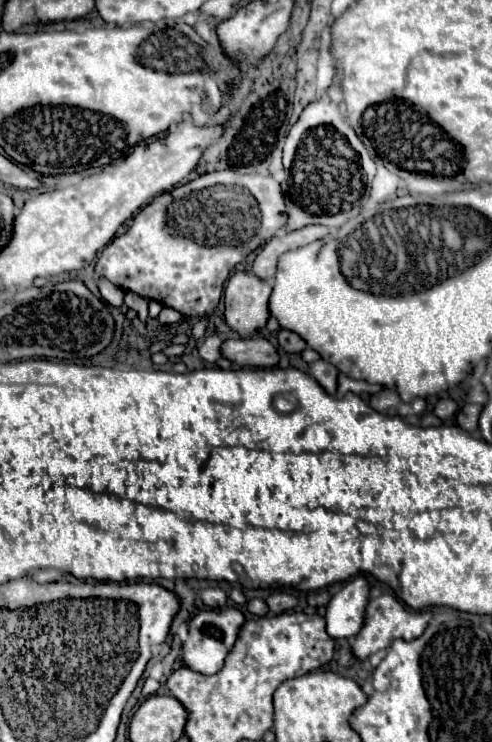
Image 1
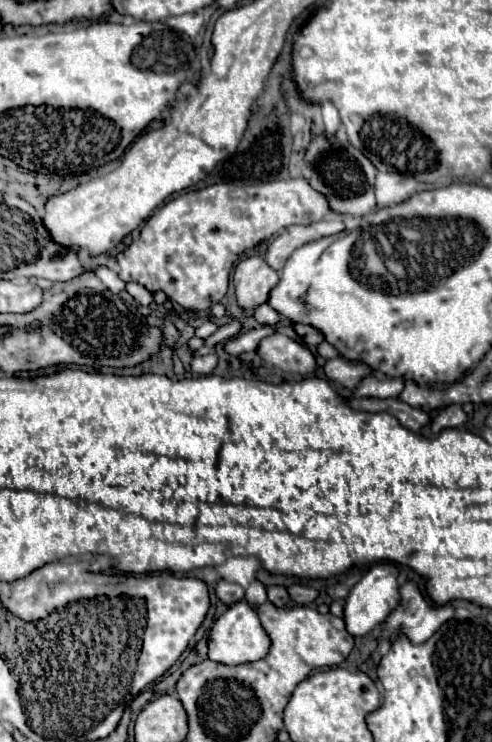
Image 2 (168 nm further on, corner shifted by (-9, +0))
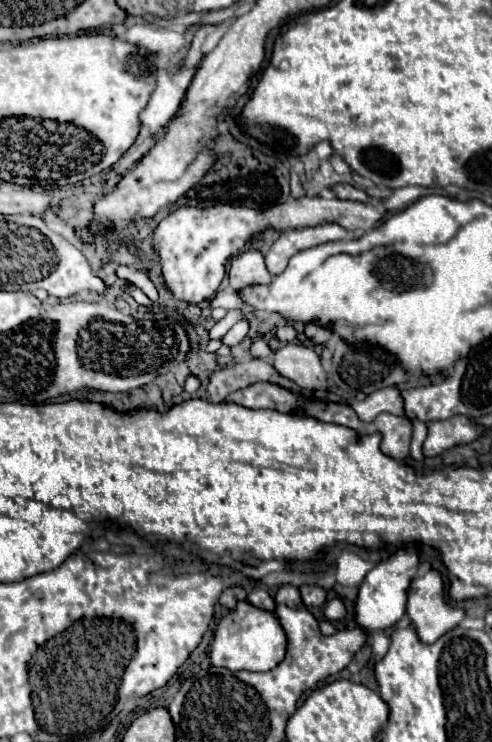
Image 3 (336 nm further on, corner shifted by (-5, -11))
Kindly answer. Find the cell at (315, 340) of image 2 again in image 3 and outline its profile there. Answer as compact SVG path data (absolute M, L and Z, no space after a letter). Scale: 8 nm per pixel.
M306 324L304 336L306 336L312 344L320 346L320 344L326 344L326 342L328 342L328 338L332 336L332 332L326 330L326 328L322 328L322 326L318 326L318 324Z

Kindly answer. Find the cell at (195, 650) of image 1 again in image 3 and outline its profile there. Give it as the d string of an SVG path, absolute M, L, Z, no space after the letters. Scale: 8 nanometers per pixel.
M240 602L236 610L228 612L216 628L210 650L210 662L212 666L228 668L232 672L236 670L266 672L272 670L284 658L284 652L286 652L286 636L276 616L268 610L252 606L250 602Z

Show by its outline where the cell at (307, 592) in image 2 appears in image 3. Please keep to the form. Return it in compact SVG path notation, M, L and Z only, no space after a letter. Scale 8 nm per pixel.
M300 586L300 596L304 606L322 606L326 602L326 592L316 586Z

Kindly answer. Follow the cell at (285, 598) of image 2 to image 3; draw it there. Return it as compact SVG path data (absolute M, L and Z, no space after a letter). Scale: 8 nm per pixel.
M282 586L278 592L276 592L276 604L286 604L288 608L300 608L302 606L302 600L298 596L298 592L290 586Z

